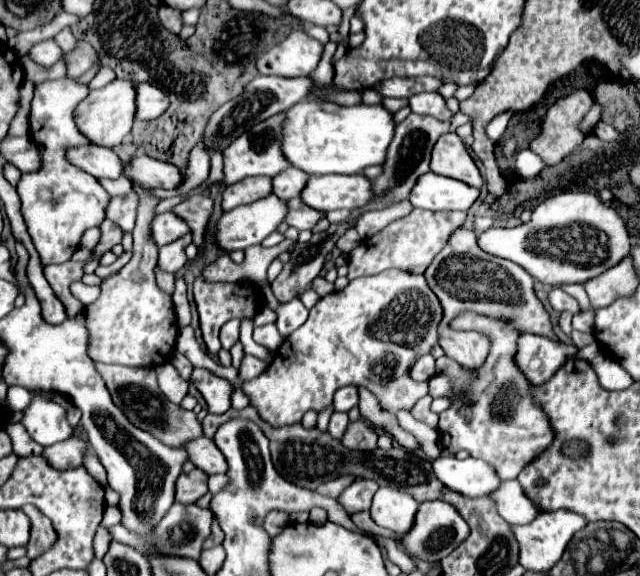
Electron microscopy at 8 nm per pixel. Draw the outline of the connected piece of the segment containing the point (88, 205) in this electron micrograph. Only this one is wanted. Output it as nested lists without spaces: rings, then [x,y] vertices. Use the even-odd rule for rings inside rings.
[[[58,79],[36,85],[32,99],[30,135],[32,141],[38,143],[42,169],[36,173],[24,173],[16,189],[22,201],[22,217],[42,265],[68,261],[78,249],[82,233],[104,221],[104,211],[110,201],[110,195],[92,175],[70,165],[64,157],[68,147],[90,145],[74,125],[74,109],[84,99],[84,95],[88,95],[86,85],[78,85],[72,79]]]

